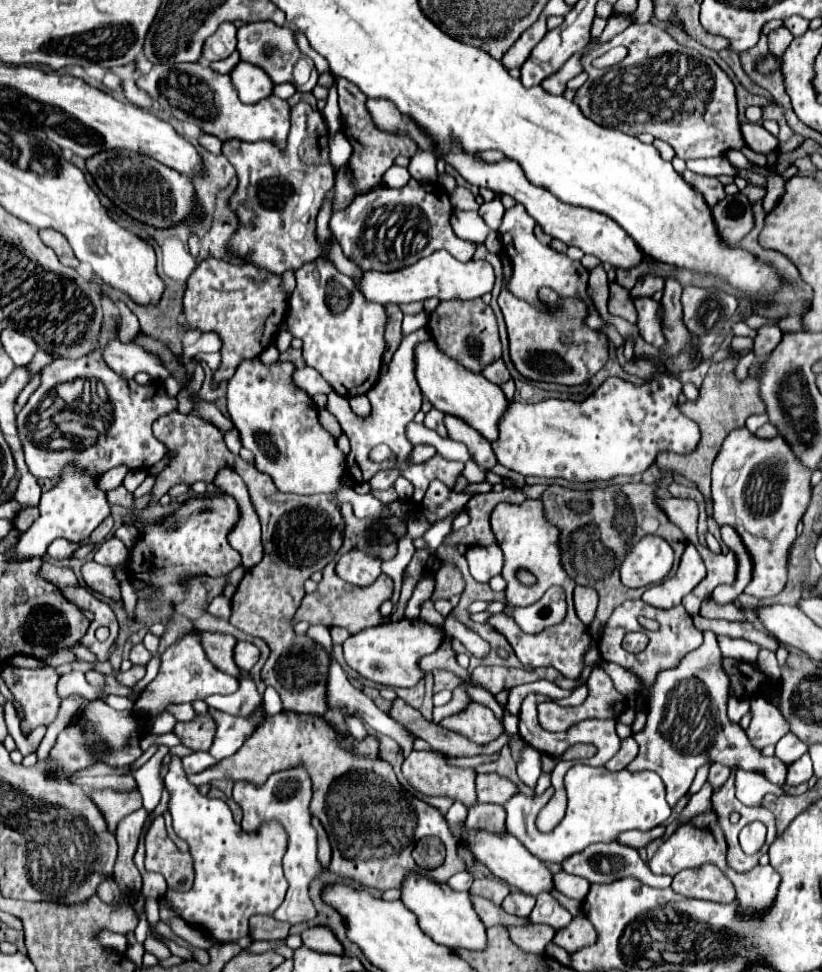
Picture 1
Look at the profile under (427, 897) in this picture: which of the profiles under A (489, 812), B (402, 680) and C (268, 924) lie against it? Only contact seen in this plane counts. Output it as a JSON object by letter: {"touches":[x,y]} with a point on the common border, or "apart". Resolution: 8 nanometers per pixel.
{"A":"apart","B":"apart","C":"apart"}

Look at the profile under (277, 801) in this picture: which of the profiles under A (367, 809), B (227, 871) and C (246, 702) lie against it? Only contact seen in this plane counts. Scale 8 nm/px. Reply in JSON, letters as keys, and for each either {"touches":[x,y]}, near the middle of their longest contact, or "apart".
{"A":{"touches":[282,770]},"B":{"touches":[283,855]},"C":"apart"}

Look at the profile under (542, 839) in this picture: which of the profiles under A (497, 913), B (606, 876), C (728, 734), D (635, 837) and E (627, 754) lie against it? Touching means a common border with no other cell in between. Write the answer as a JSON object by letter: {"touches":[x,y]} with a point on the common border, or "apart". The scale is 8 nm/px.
{"A":"apart","B":{"touches":[585,848]},"C":{"touches":[661,780]},"D":{"touches":[638,830]},"E":{"touches":[614,771]}}

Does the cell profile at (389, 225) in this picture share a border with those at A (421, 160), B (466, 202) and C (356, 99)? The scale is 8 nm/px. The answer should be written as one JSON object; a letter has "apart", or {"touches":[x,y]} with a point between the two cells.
{"A":{"touches":[423,182]},"B":{"touches":[449,201]},"C":{"touches":[370,189]}}

